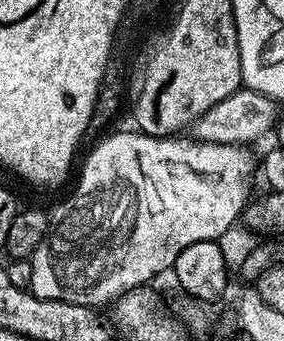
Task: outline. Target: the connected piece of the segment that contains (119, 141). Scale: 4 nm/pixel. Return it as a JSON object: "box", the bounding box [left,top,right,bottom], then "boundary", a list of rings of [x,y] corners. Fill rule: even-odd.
{"box":[28,129,255,309],"boundary":[[[130,129],[130,131],[117,131],[114,135],[106,134],[98,138],[90,149],[85,164],[81,167],[81,176],[77,179],[77,188],[69,195],[69,200],[61,207],[61,216],[55,219],[45,234],[44,241],[35,249],[31,257],[33,272],[31,273],[31,285],[28,290],[35,297],[50,299],[51,301],[71,301],[71,305],[83,305],[101,309],[101,306],[112,304],[120,295],[126,295],[137,287],[152,284],[156,275],[168,272],[173,262],[187,249],[187,245],[195,245],[195,241],[217,241],[233,227],[233,222],[242,218],[243,212],[250,202],[249,186],[255,179],[255,159],[248,146],[245,145],[219,145],[218,143],[201,143],[192,137],[162,137],[159,135],[146,135],[144,131]]]}

